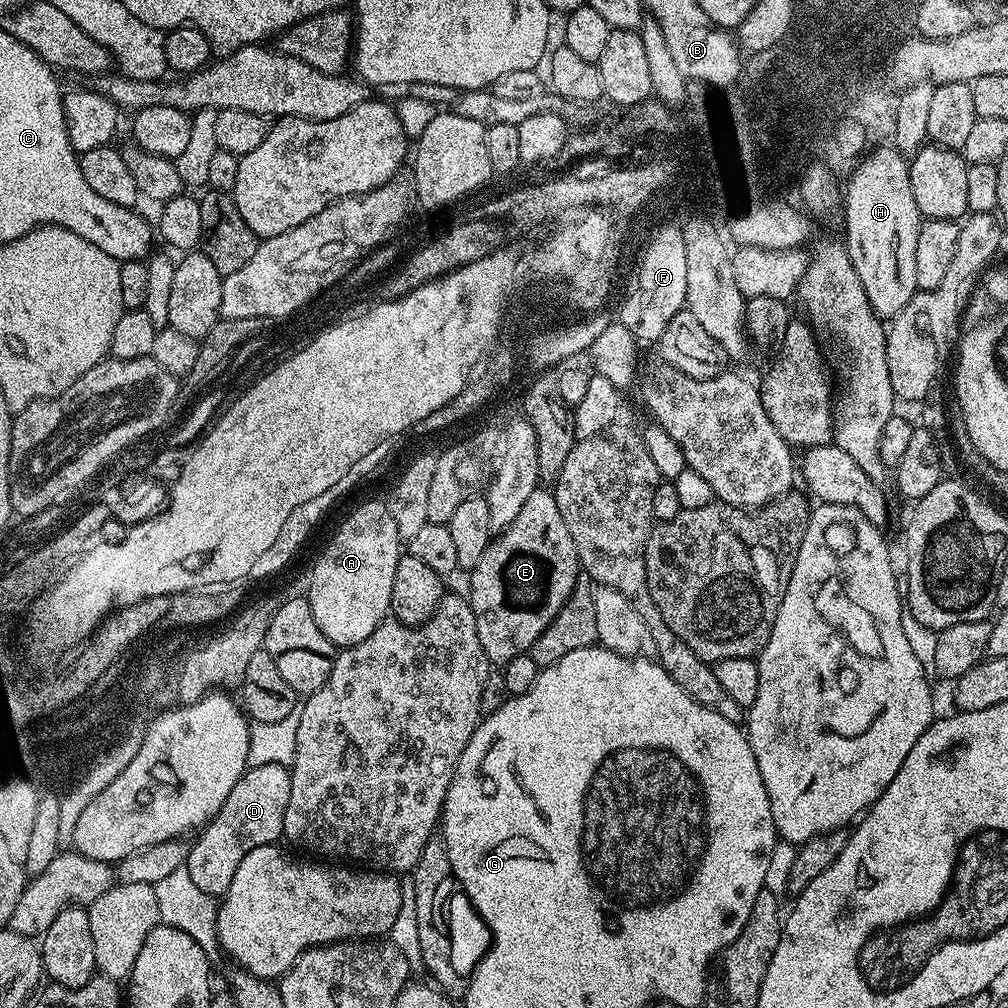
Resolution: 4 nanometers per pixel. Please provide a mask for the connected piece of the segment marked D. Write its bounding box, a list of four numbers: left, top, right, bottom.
[187,764,292,898]

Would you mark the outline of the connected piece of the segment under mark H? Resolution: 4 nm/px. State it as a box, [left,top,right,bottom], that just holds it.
[842,146,922,318]

